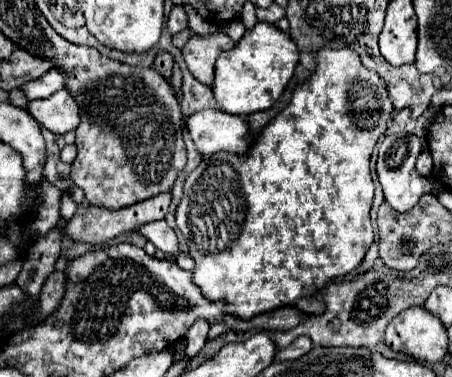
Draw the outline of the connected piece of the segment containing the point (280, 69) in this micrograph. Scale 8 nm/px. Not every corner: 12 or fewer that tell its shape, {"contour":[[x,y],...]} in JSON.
{"contour":[[258,22],[216,60],[218,110],[268,110],[298,64],[294,40]]}

